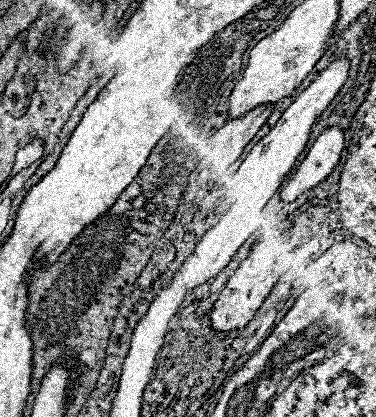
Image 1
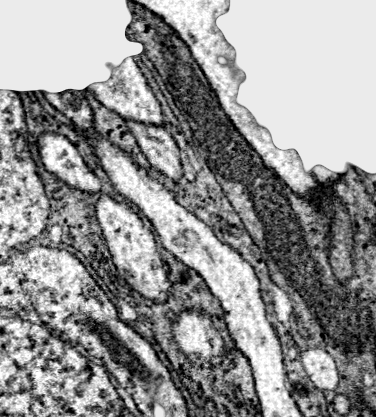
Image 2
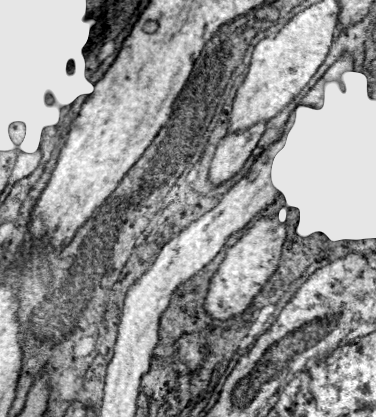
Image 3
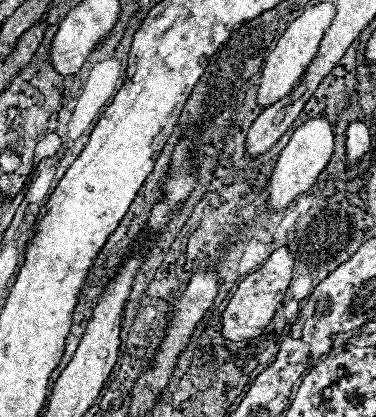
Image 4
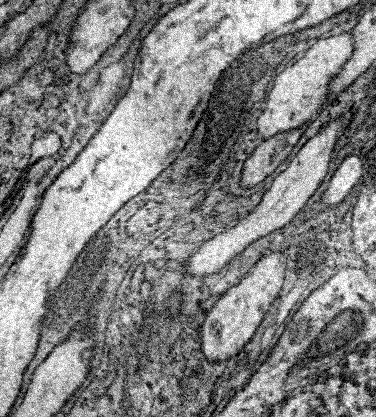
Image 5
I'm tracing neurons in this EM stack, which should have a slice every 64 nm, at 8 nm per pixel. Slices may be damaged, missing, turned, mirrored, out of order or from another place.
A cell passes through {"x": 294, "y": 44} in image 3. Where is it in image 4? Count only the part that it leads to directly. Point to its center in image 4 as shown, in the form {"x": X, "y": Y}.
{"x": 286, "y": 66}

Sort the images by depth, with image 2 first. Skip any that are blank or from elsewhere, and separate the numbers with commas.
2, 3, 1, 5, 4

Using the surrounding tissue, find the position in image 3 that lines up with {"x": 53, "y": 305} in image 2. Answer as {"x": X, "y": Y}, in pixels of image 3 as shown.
{"x": 339, "y": 321}

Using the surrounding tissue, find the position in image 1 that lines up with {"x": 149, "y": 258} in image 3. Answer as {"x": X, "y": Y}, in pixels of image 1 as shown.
{"x": 171, "y": 262}

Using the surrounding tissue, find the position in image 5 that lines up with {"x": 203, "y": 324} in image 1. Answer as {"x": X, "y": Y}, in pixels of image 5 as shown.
{"x": 198, "y": 340}

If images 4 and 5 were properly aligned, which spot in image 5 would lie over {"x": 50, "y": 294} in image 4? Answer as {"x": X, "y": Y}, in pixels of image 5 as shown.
{"x": 36, "y": 293}

